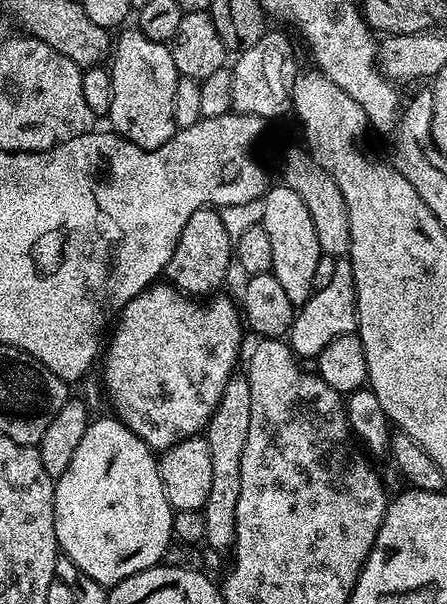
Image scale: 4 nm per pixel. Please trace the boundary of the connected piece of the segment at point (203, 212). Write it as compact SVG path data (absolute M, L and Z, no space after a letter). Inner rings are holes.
M214 207L199 208L185 222L185 230L181 230L177 250L173 250L173 258L167 263L166 279L192 298L207 298L222 289L219 287L230 268L233 268L233 237L225 230L225 222L221 222Z

